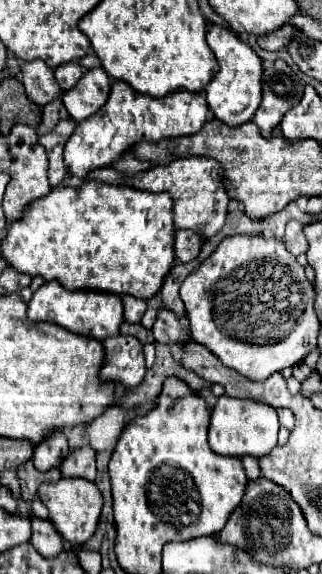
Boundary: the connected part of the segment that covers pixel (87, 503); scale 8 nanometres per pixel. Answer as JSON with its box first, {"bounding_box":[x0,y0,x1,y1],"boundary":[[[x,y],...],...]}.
{"bounding_box":[38,478,102,546],"boundary":[[[60,478],[54,484],[42,484],[38,490],[38,498],[48,508],[48,512],[50,512],[48,518],[54,524],[54,528],[70,544],[82,546],[96,532],[98,518],[102,512],[102,494],[94,482],[88,482],[82,478]]]}

